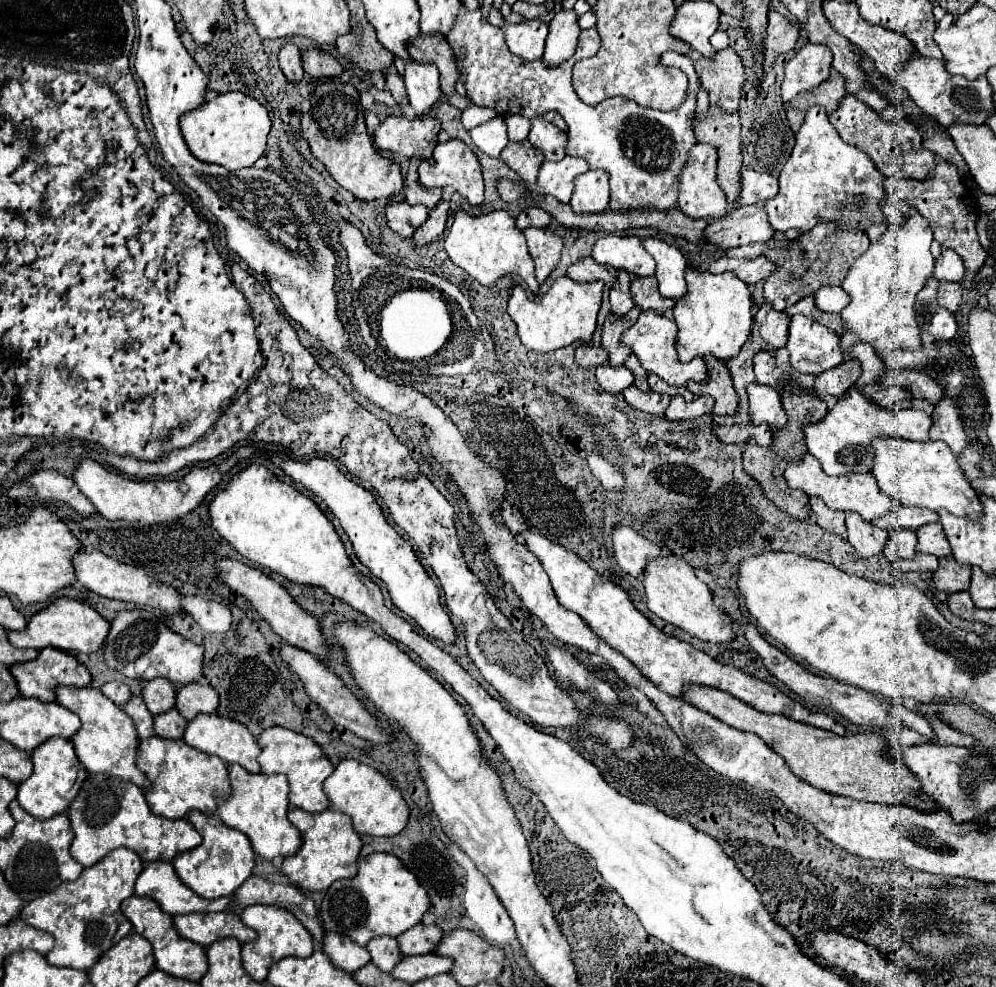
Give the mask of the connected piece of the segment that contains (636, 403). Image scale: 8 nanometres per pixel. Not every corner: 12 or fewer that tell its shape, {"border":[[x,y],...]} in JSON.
{"border":[[635,385],[623,391],[631,407],[665,415],[669,399],[653,391],[641,393]]}

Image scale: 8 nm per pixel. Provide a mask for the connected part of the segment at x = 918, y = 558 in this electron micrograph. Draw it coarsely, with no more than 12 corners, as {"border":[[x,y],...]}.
{"border":[[917,553],[901,559],[903,571],[937,571],[937,557]]}

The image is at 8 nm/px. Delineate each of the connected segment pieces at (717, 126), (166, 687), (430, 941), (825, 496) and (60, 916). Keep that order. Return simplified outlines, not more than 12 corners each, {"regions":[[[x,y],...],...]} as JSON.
{"regions":[[[709,107],[695,137],[719,151],[717,181],[737,207],[743,169],[737,113]],[[145,681],[141,697],[153,715],[175,707],[175,685]],[[437,925],[411,927],[397,937],[401,953],[431,953],[443,931]],[[813,455],[789,463],[785,481],[827,507],[883,517],[893,499],[871,473],[831,477]],[[119,847],[21,919],[47,961],[87,971],[131,931],[121,901],[143,861]]]}

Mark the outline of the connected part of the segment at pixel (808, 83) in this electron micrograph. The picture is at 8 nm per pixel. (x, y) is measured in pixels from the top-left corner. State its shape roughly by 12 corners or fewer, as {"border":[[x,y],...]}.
{"border":[[807,43],[785,65],[781,99],[819,87],[831,73],[825,45]]}

